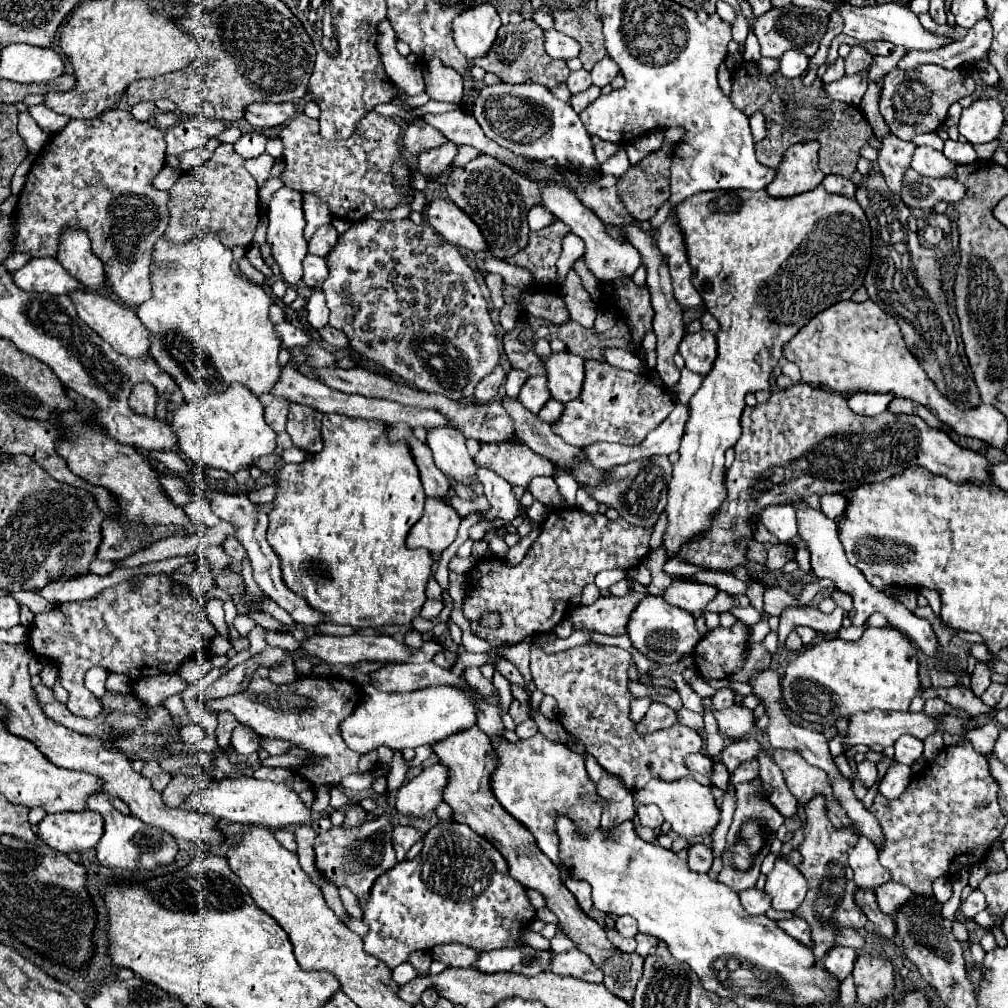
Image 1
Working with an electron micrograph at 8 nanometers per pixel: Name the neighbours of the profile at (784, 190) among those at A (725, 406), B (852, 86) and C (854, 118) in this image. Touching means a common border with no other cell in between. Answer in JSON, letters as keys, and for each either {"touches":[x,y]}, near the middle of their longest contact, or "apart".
{"A":{"touches":[790,196]},"B":"apart","C":{"touches":[804,142]}}

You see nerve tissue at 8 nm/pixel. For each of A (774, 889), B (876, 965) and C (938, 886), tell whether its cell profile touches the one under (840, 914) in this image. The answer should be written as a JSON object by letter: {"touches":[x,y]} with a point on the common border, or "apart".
{"A":{"touches":[807,886]},"B":"apart","C":"apart"}

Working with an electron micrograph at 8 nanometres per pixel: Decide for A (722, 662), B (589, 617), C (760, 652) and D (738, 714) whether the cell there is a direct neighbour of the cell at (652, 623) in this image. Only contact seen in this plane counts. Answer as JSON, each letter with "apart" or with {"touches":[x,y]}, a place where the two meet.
{"A":{"touches":[695,645]},"B":{"touches":[633,611]},"C":"apart","D":"apart"}

